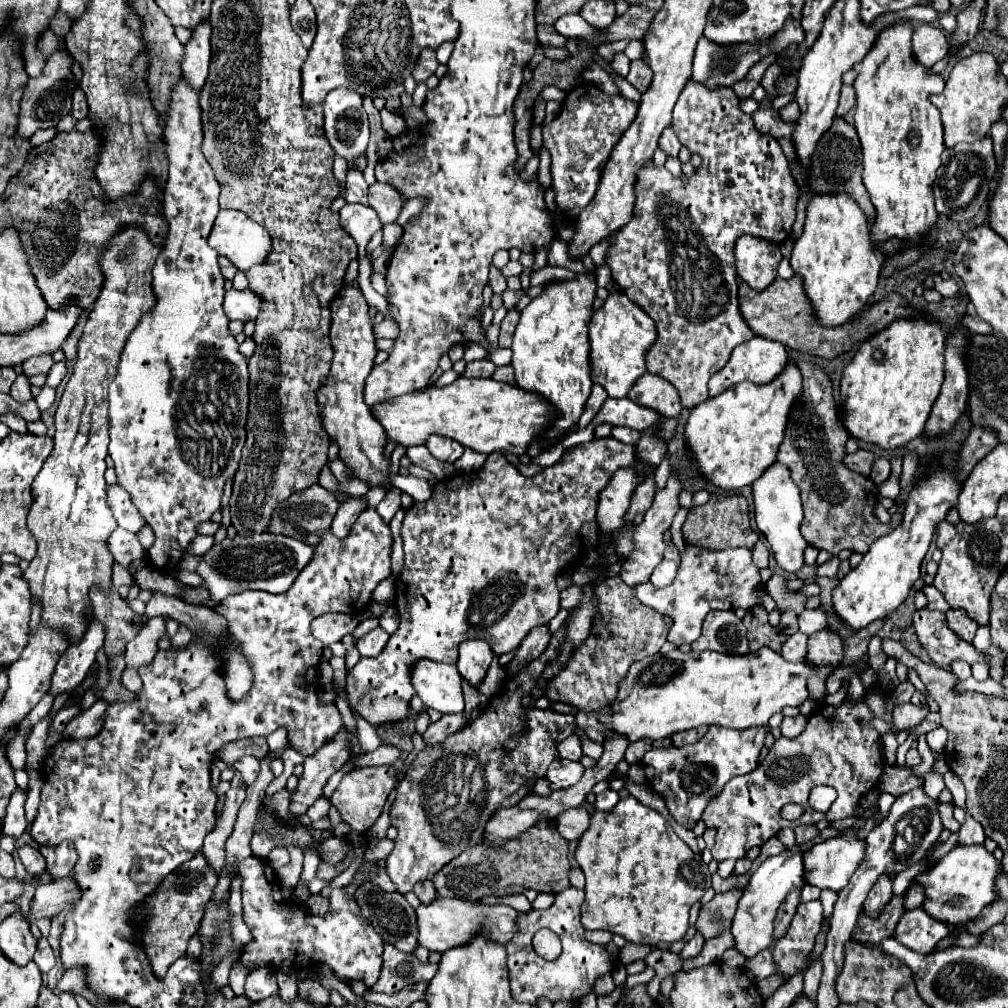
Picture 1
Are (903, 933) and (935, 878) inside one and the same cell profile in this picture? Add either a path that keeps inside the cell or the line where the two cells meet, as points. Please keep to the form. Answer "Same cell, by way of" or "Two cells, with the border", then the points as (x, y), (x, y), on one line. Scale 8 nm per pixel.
Two cells, with the border (921, 907), (928, 915), (930, 915), (931, 918), (937, 919), (938, 921), (942, 921), (942, 923), (947, 923), (949, 926)

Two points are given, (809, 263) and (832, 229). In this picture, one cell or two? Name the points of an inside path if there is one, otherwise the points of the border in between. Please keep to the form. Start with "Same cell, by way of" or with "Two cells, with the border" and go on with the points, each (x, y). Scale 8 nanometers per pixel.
Same cell, by way of (818, 266)

